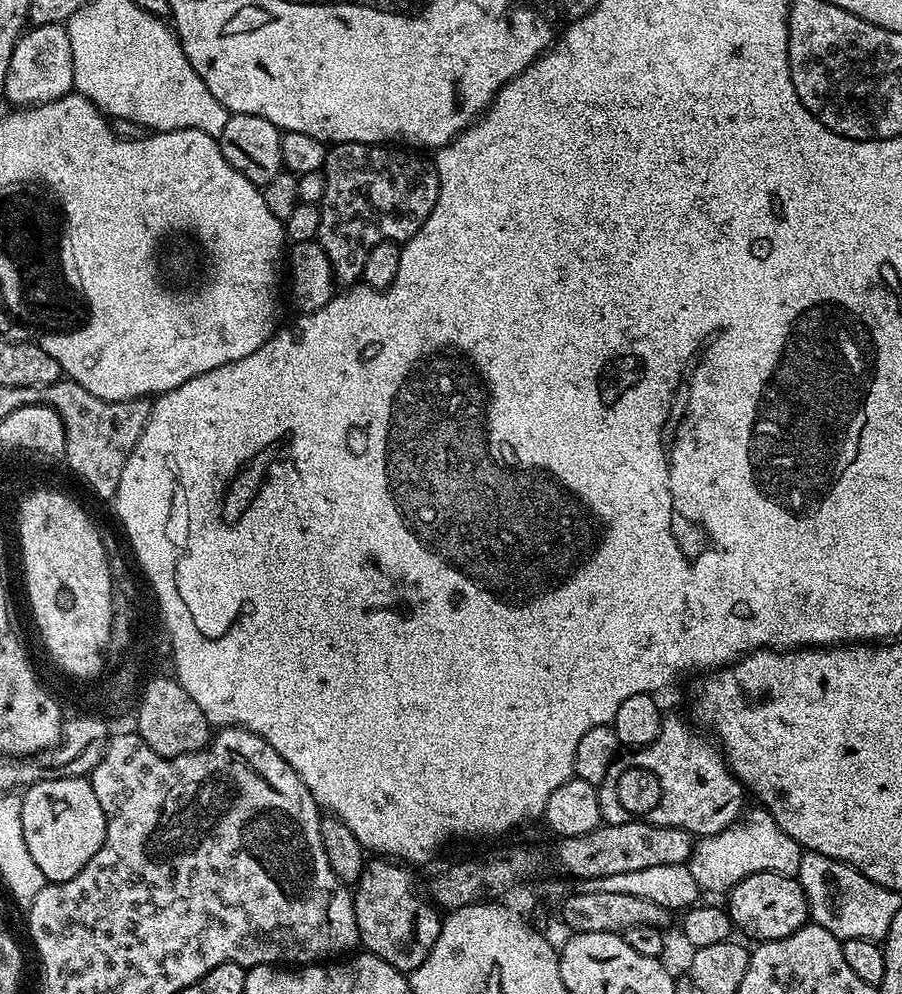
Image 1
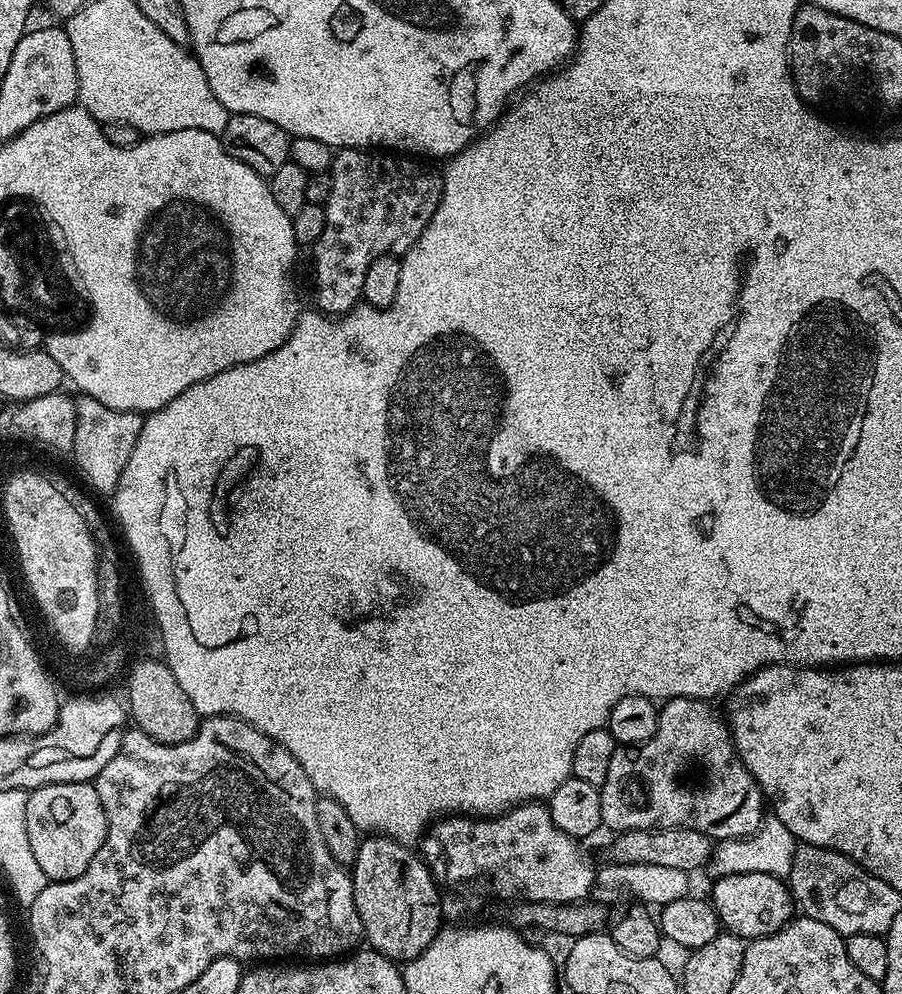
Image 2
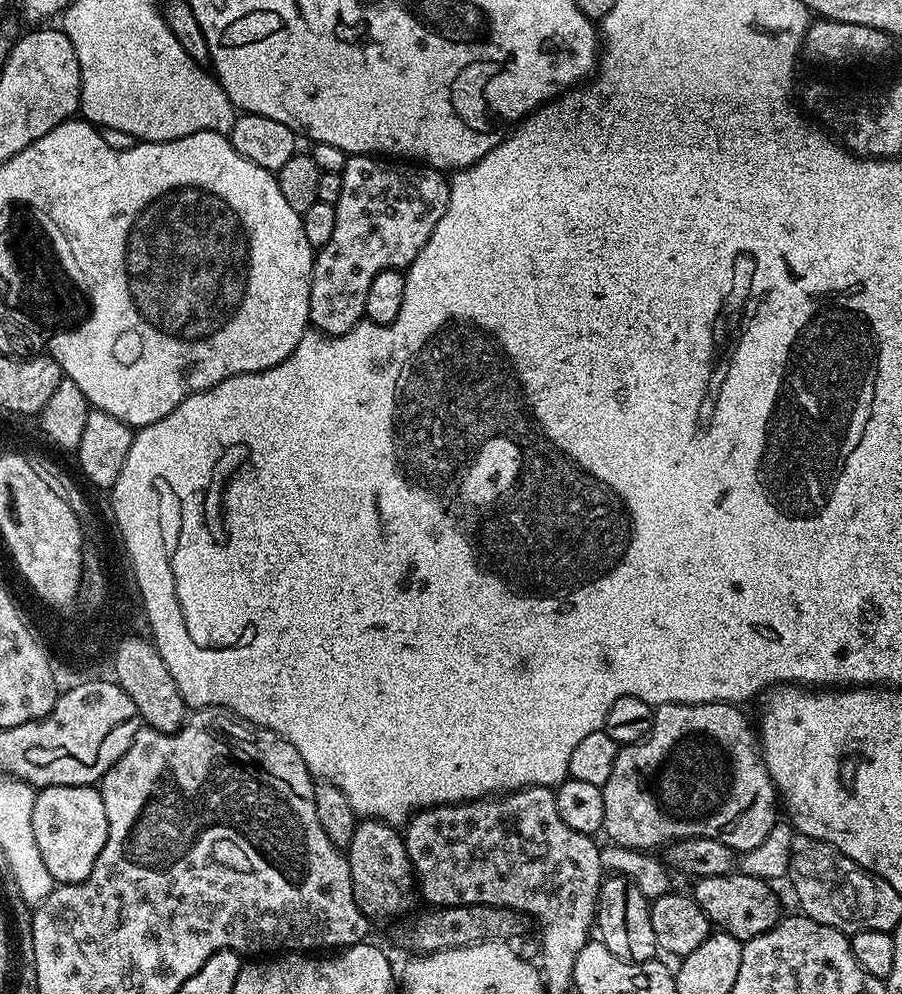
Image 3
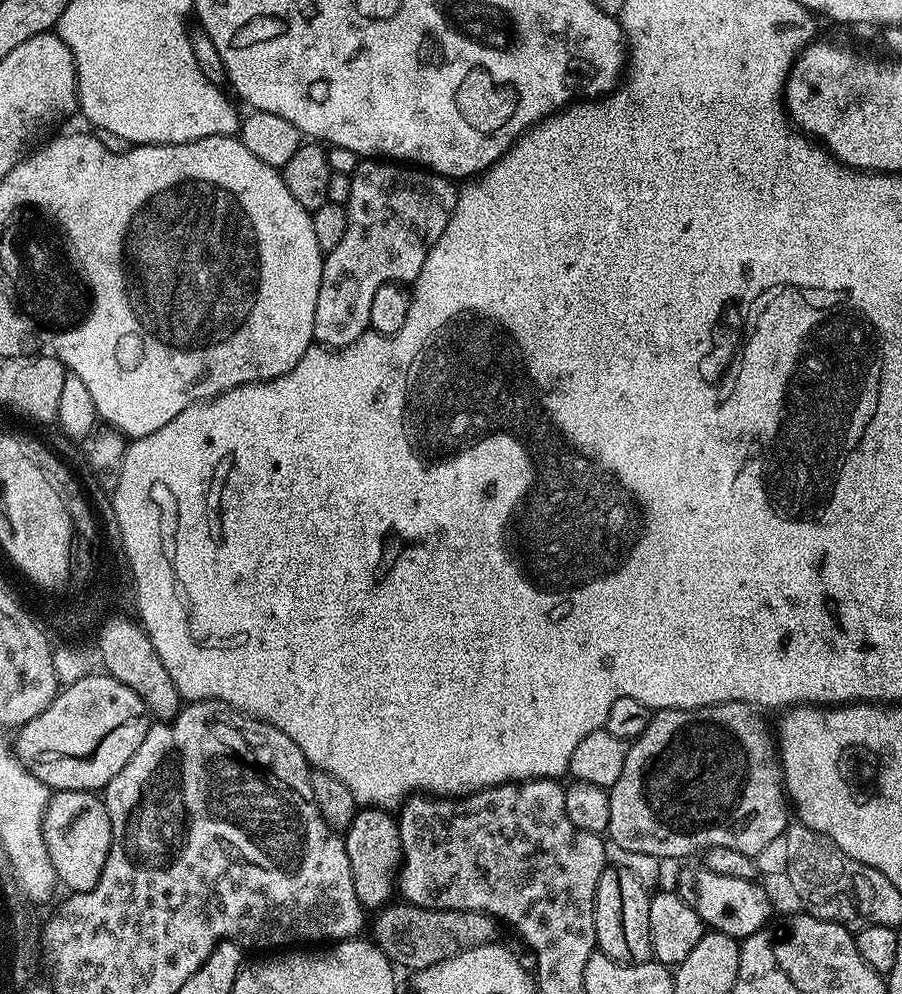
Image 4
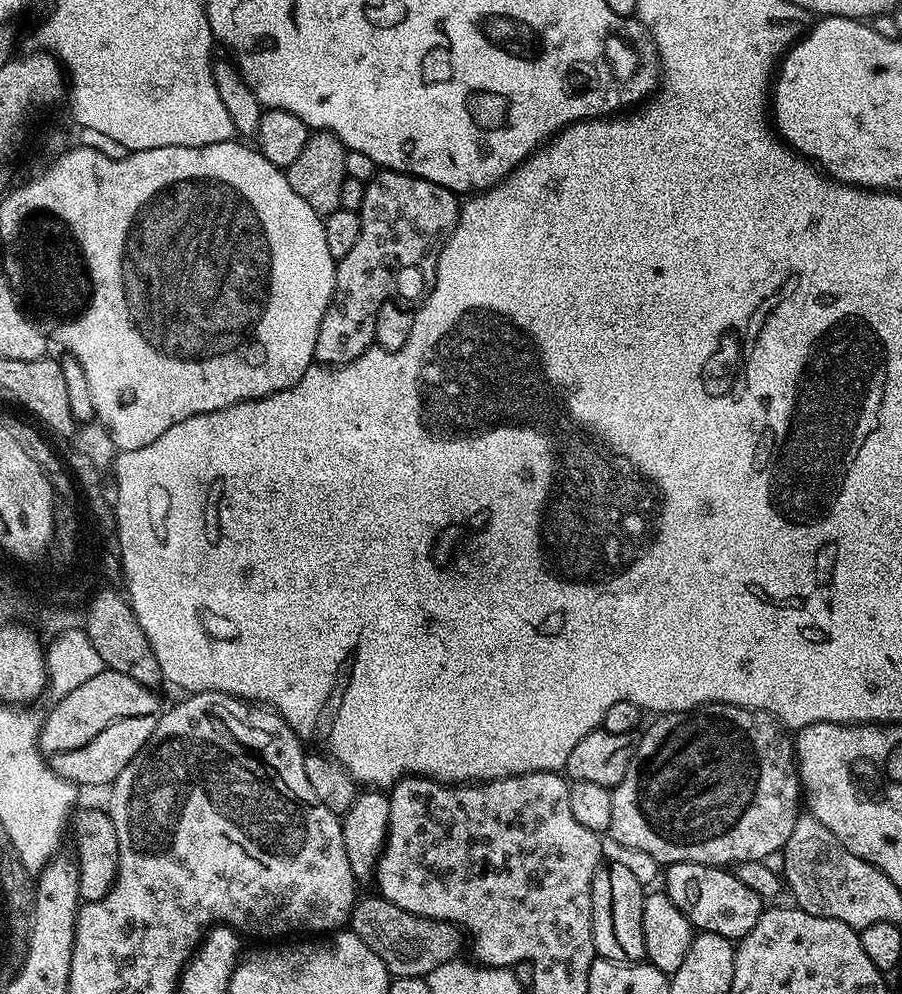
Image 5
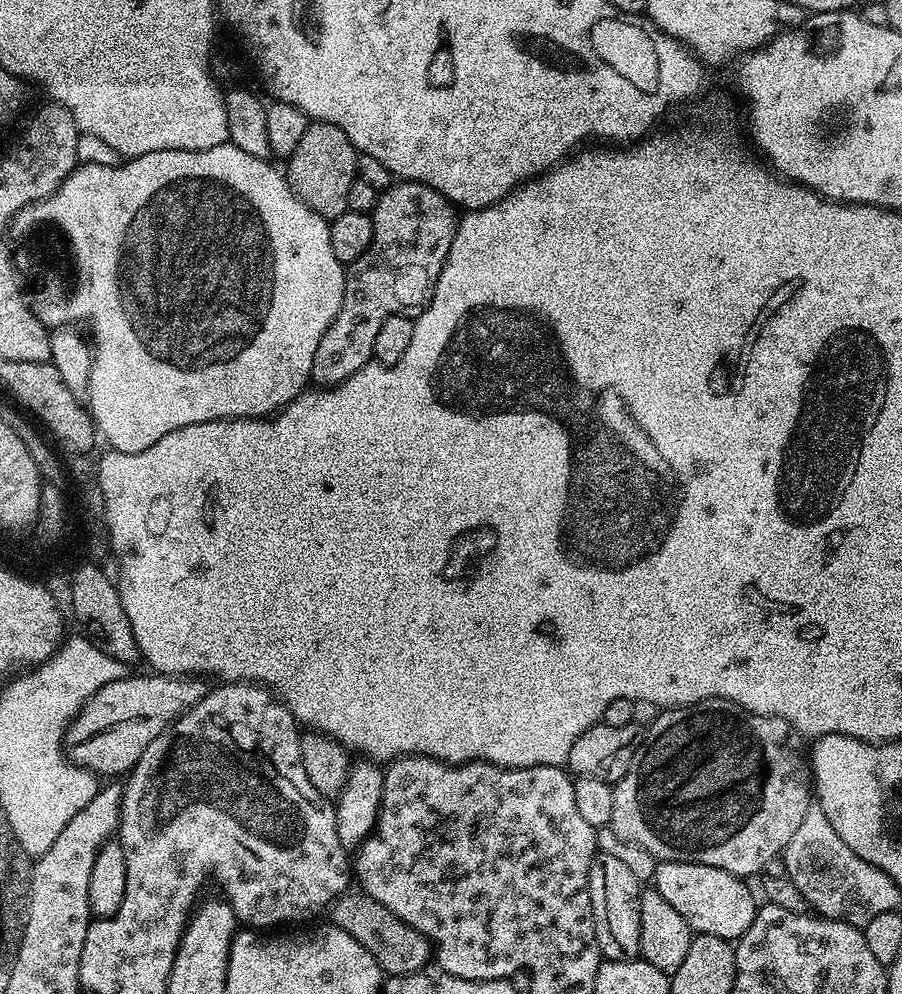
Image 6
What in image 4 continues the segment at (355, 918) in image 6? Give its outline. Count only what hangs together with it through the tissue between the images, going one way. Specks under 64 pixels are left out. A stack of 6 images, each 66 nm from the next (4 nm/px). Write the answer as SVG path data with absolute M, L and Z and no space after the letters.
M389 902L370 920L370 939L386 954L397 969L409 968L412 974L434 966L446 958L454 958L471 948L491 944L497 939L497 921L484 912L453 908L423 908L407 902Z

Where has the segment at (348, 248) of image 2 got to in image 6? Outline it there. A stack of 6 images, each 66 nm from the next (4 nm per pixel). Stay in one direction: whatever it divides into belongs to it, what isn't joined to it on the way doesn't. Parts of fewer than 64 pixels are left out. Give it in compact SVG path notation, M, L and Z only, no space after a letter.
M417 180L393 182L385 192L377 195L370 215L370 246L354 263L347 265L342 306L334 322L330 322L326 334L322 334L322 342L318 342L318 350L314 354L311 383L321 389L335 388L337 384L366 367L373 359L374 337L378 335L386 318L412 316L432 299L436 283L442 274L442 266L446 262L446 254L450 254L458 223L458 212L454 205L445 196L438 194L438 190Z

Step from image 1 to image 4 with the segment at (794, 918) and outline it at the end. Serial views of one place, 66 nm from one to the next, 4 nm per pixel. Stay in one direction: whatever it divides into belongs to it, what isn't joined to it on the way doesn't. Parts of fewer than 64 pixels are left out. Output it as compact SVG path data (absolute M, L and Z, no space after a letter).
M697 866L684 868L674 884L674 891L702 918L711 931L733 936L743 941L744 937L767 928L772 916L772 900L766 889L756 880L729 878L726 874L714 874L714 870Z

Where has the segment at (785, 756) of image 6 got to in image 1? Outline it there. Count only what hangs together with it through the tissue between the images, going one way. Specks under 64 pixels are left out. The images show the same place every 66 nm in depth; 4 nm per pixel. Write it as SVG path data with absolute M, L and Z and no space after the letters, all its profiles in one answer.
M670 714L665 715L658 738L654 738L654 742L644 748L625 751L610 766L610 770L606 770L606 778L598 786L600 819L604 824L644 820L648 824L667 828L684 828L693 837L701 838L716 835L741 819L746 808L744 785L728 767L723 751L711 739L703 740L695 727L688 728L689 721L685 720L679 720Z

